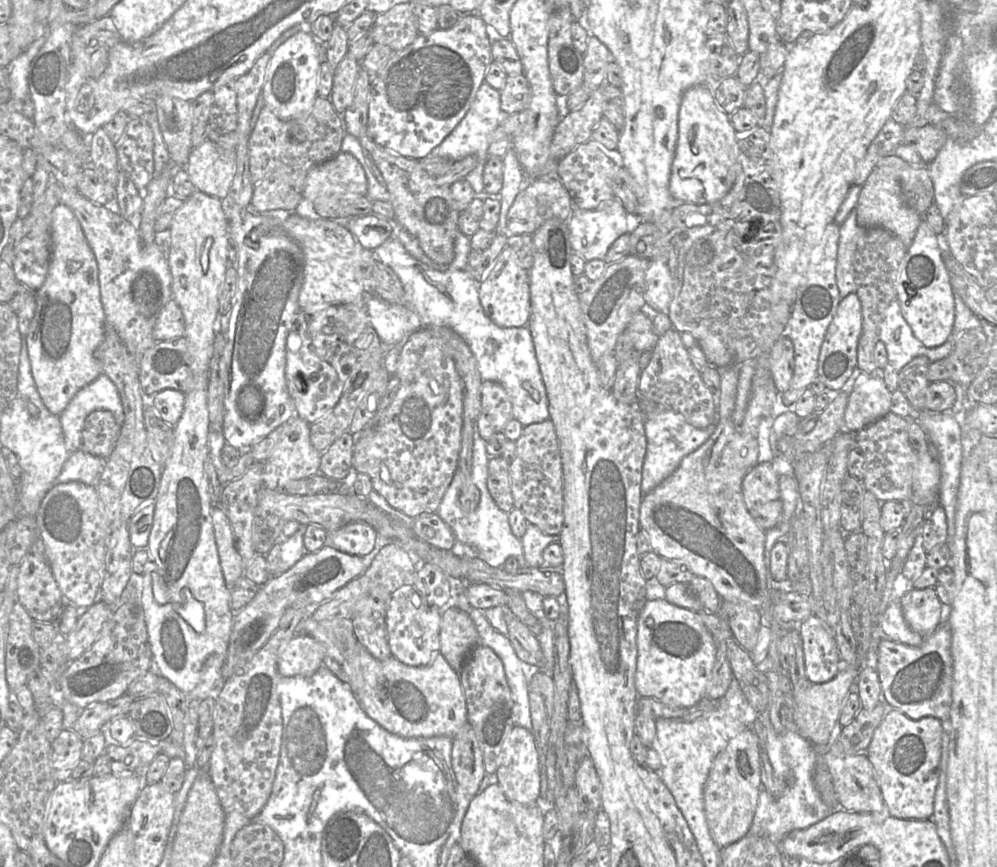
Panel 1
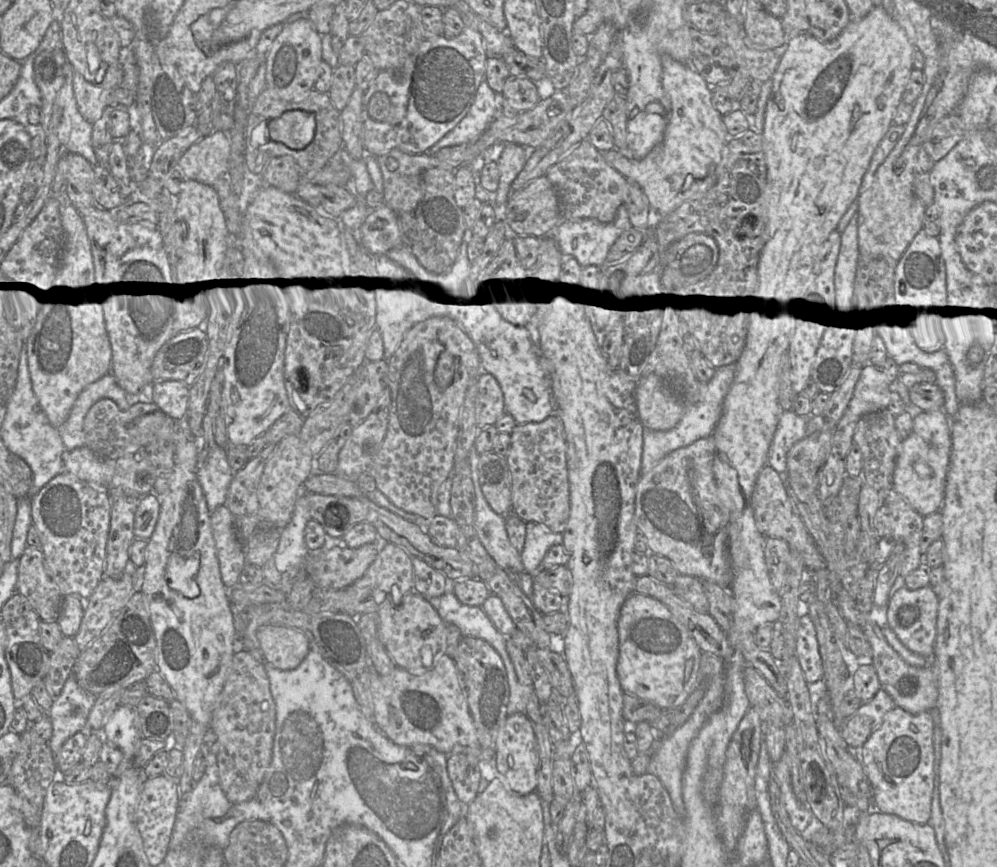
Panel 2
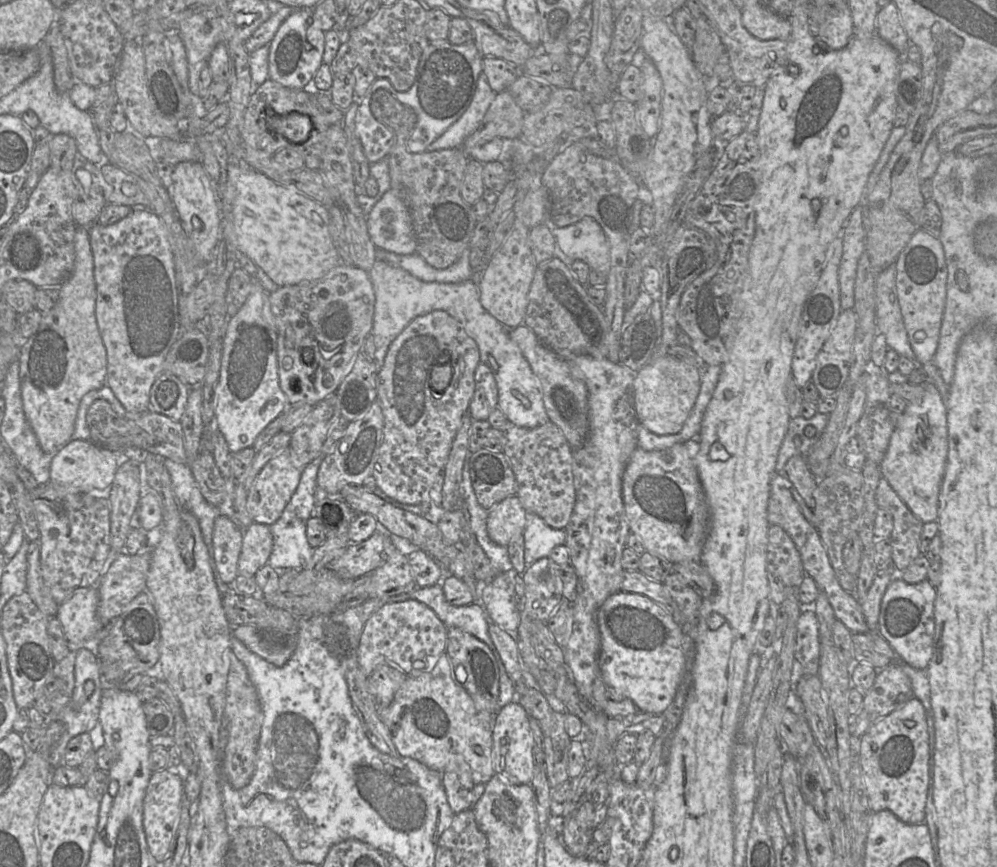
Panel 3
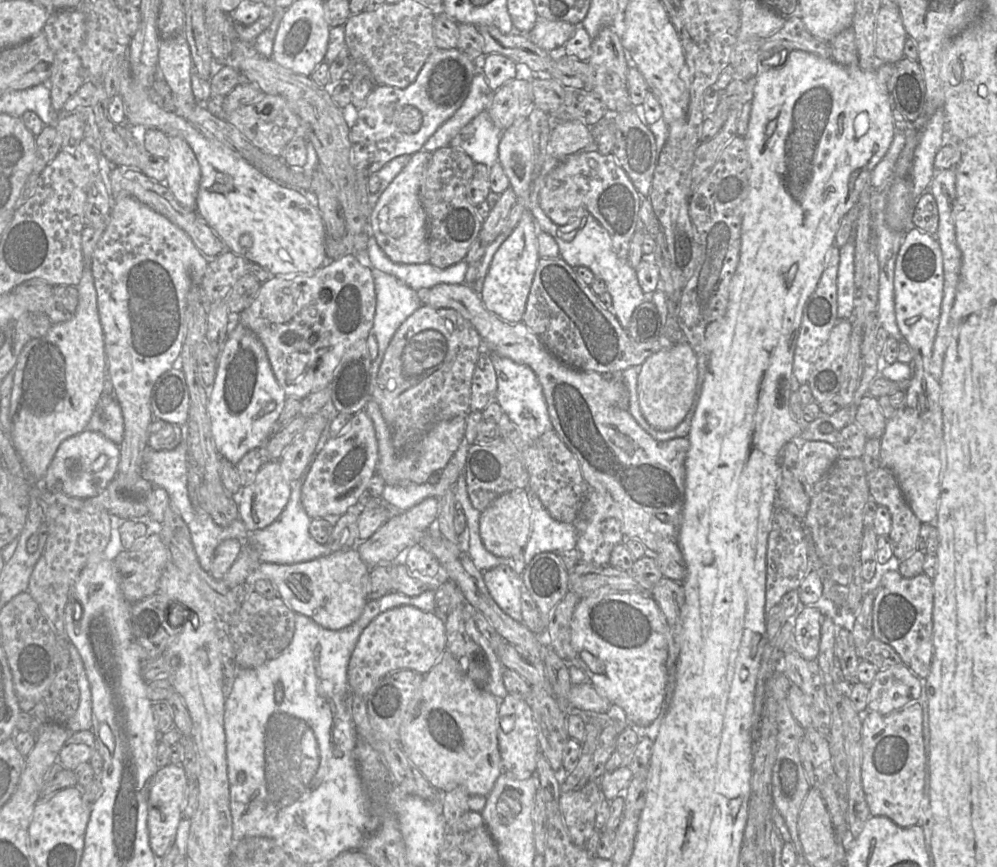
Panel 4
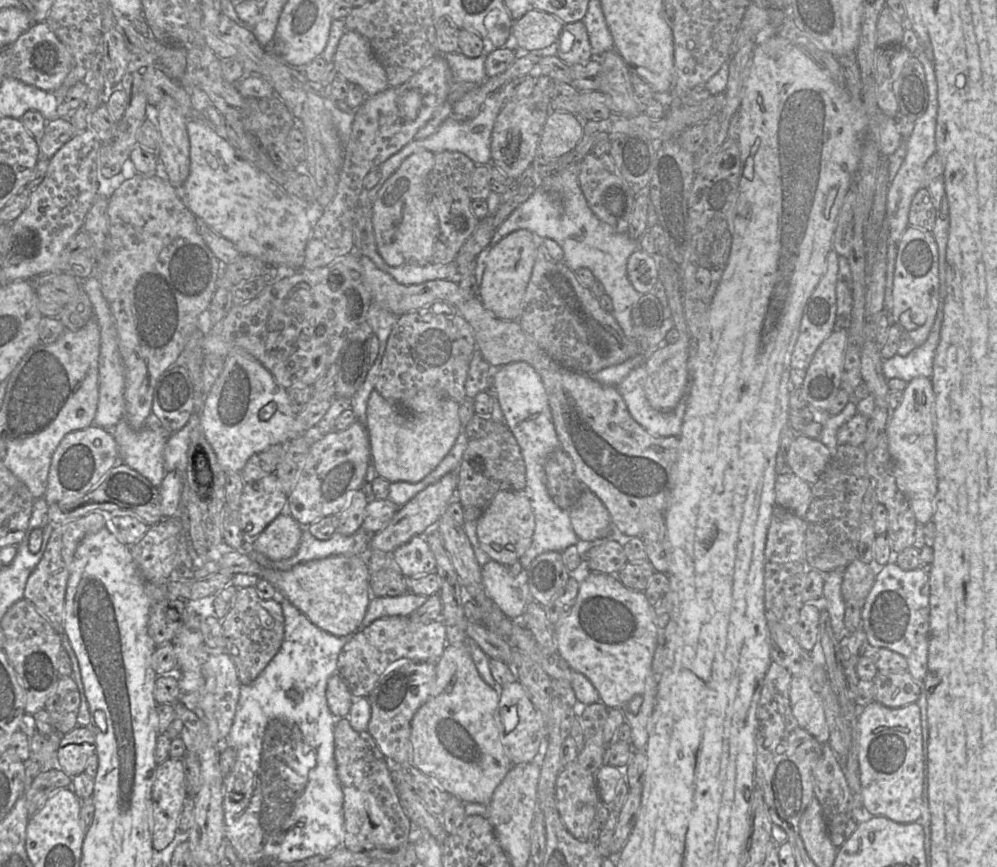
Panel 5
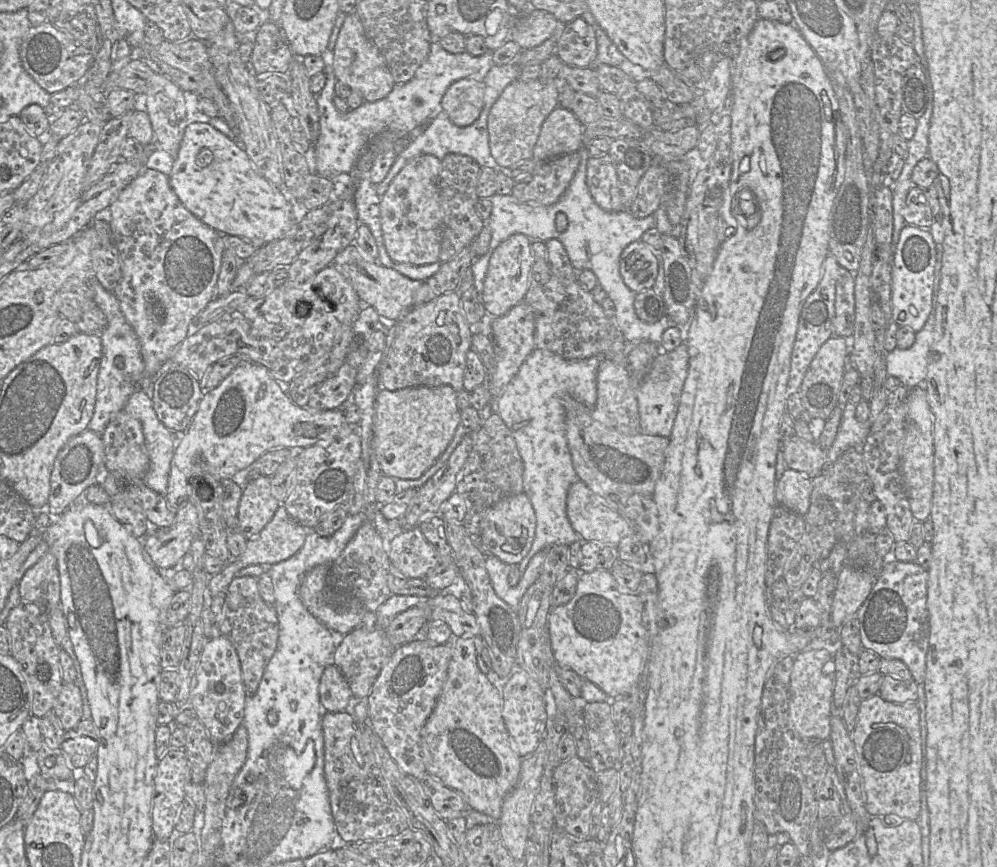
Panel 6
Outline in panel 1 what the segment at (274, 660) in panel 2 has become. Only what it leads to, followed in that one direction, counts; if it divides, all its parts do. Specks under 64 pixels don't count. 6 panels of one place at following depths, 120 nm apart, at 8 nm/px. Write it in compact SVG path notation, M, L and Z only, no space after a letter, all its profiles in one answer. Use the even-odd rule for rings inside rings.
M297 632L281 652L277 670L284 677L312 676L321 666L324 647L306 633Z

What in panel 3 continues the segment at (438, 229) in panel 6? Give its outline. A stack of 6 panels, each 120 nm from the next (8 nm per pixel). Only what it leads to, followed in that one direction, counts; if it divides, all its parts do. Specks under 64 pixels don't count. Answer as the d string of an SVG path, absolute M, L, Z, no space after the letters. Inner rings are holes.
M390 188L367 216L368 233L375 247L399 255L416 252L412 218L400 191Z

